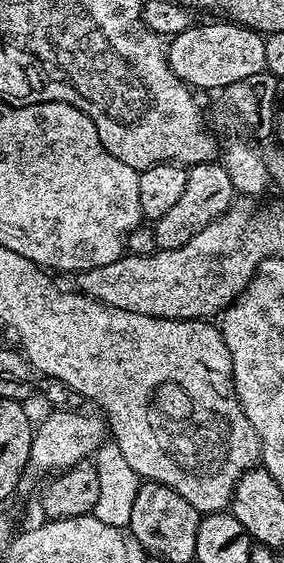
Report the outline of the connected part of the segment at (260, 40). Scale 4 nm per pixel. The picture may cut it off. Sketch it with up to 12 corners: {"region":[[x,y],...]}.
{"region":[[197,22],[171,36],[168,67],[189,88],[262,73],[265,36]]}

